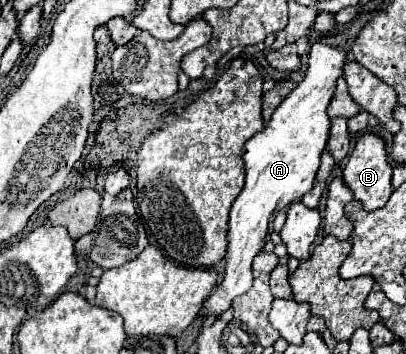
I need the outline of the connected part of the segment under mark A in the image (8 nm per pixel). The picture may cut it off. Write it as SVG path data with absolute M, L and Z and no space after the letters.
M314 43L302 83L298 83L298 87L276 107L270 123L244 145L242 161L246 183L230 209L224 279L202 305L204 319L220 317L236 297L252 287L252 259L270 239L274 215L288 207L294 199L302 199L312 189L320 167L320 155L326 149L330 135L330 117L326 109L330 105L336 79L342 75L344 63L346 53L342 49Z

